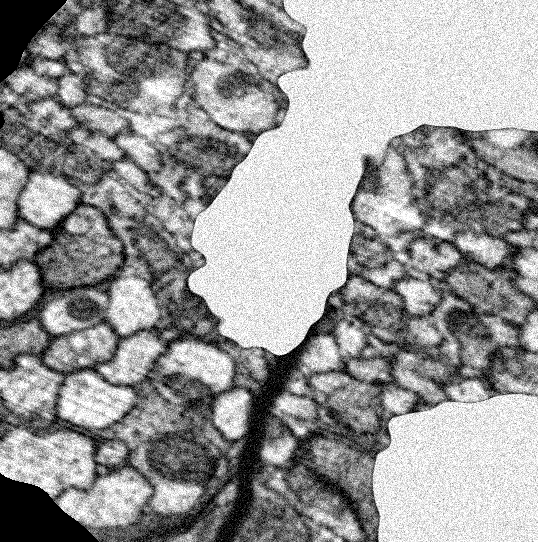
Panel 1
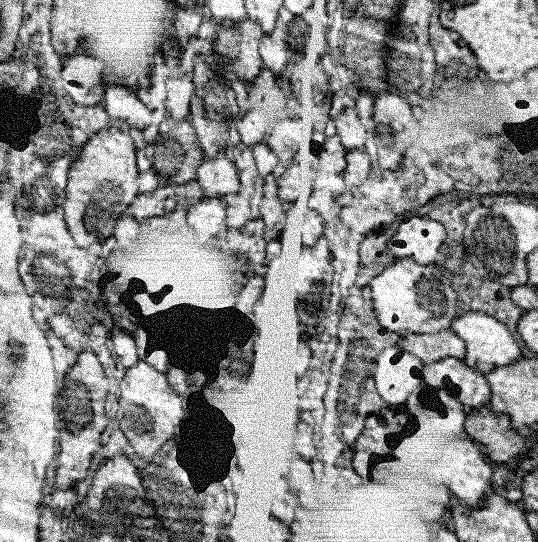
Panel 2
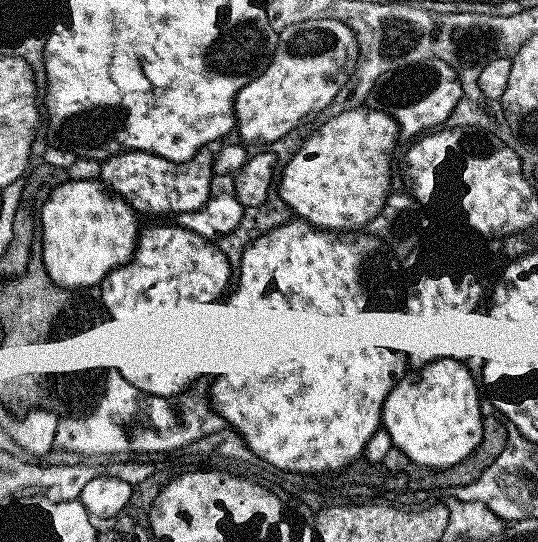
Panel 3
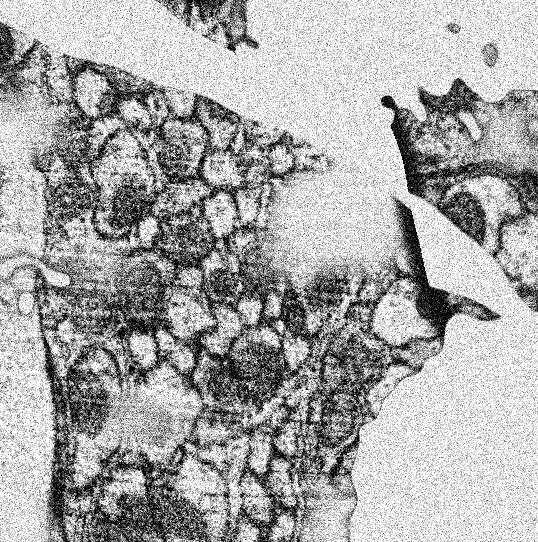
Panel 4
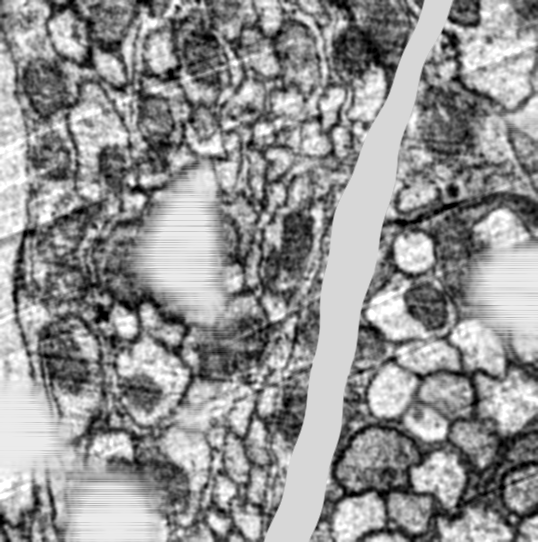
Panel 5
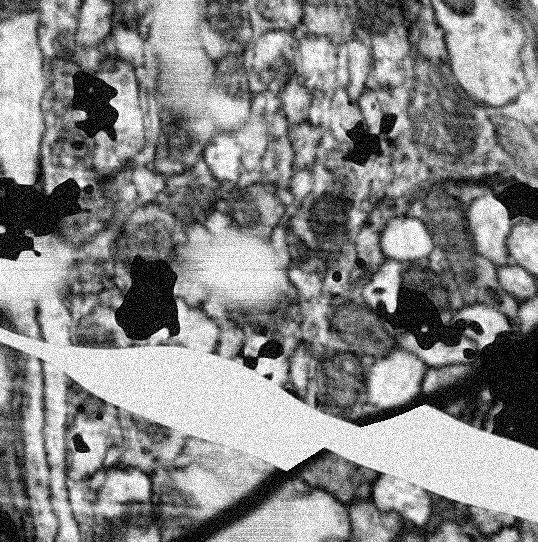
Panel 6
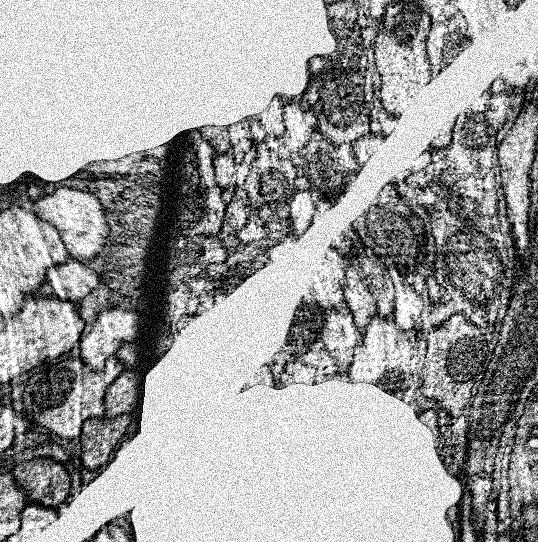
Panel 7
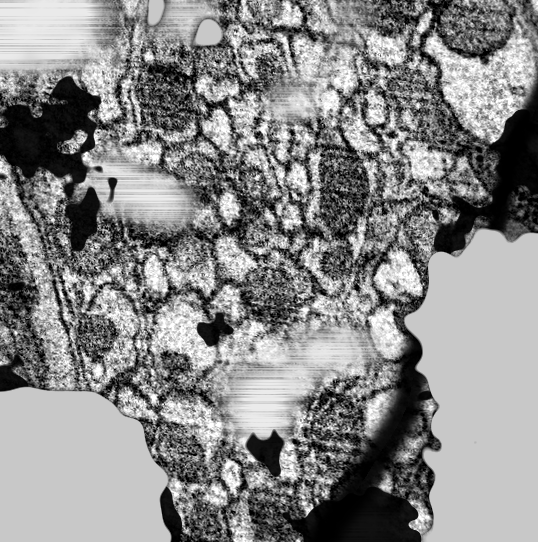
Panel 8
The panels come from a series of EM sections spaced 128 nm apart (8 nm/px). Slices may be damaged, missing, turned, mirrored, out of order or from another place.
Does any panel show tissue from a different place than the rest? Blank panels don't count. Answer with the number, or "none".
3

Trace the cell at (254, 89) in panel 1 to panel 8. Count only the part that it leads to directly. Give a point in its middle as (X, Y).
(182, 343)

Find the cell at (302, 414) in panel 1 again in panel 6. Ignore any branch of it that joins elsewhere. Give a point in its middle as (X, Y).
(359, 54)

